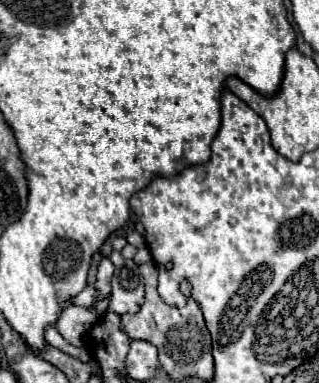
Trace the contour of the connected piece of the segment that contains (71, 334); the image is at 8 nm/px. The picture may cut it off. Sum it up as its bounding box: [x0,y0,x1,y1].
[56,299,108,347]

